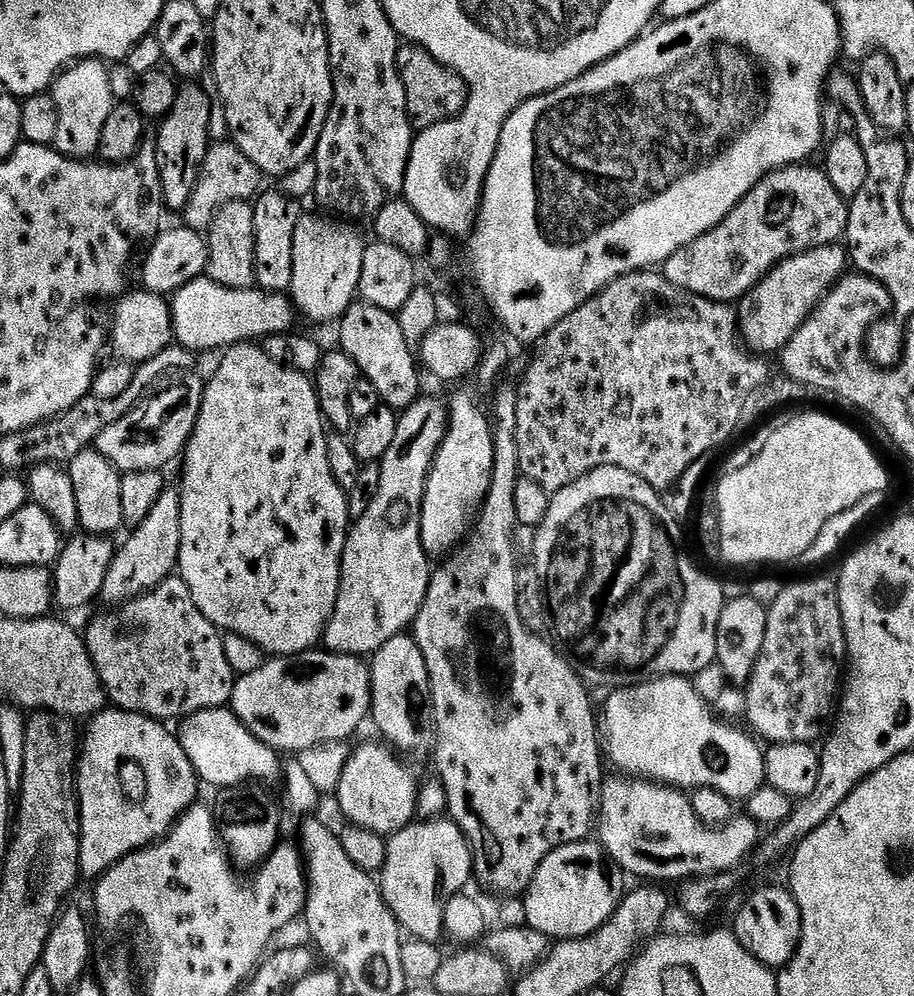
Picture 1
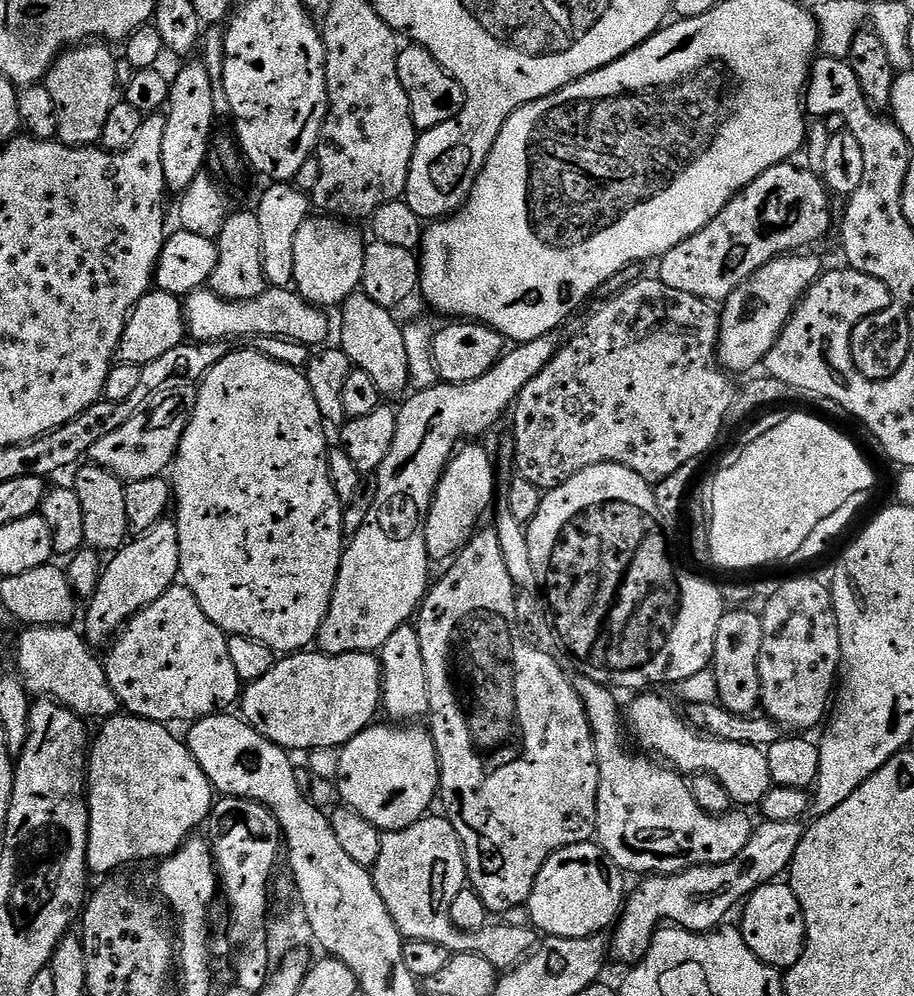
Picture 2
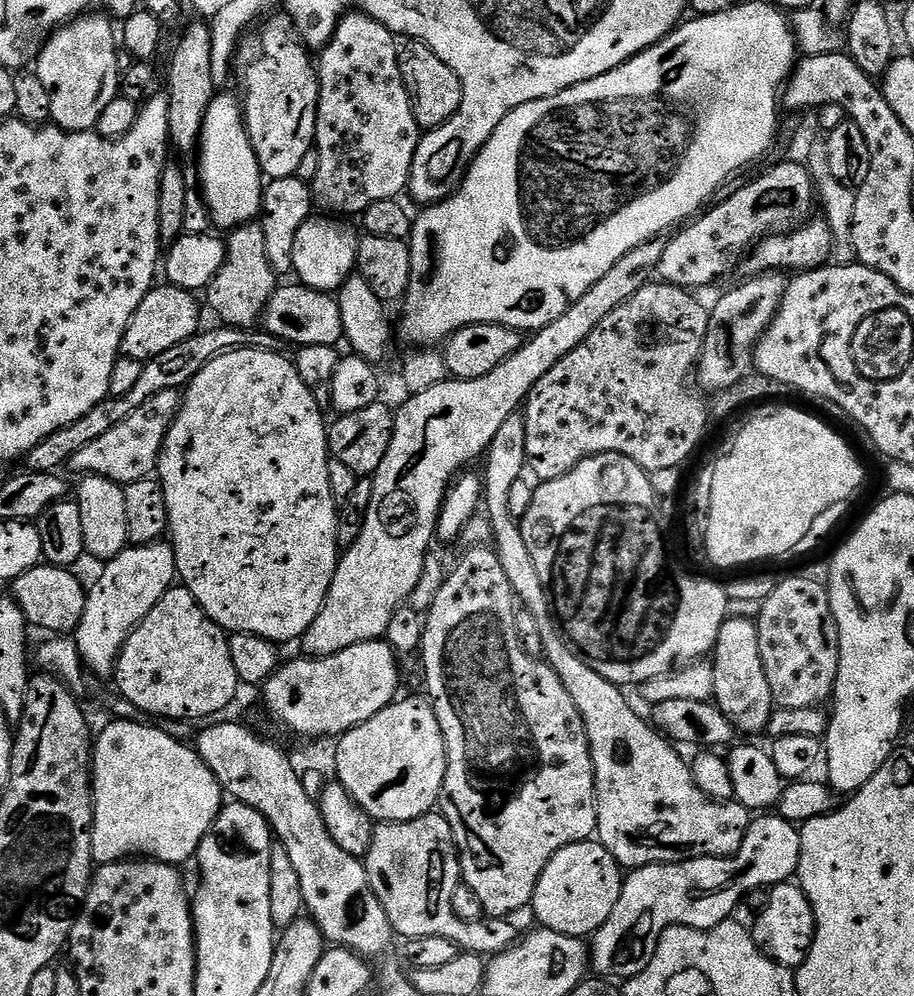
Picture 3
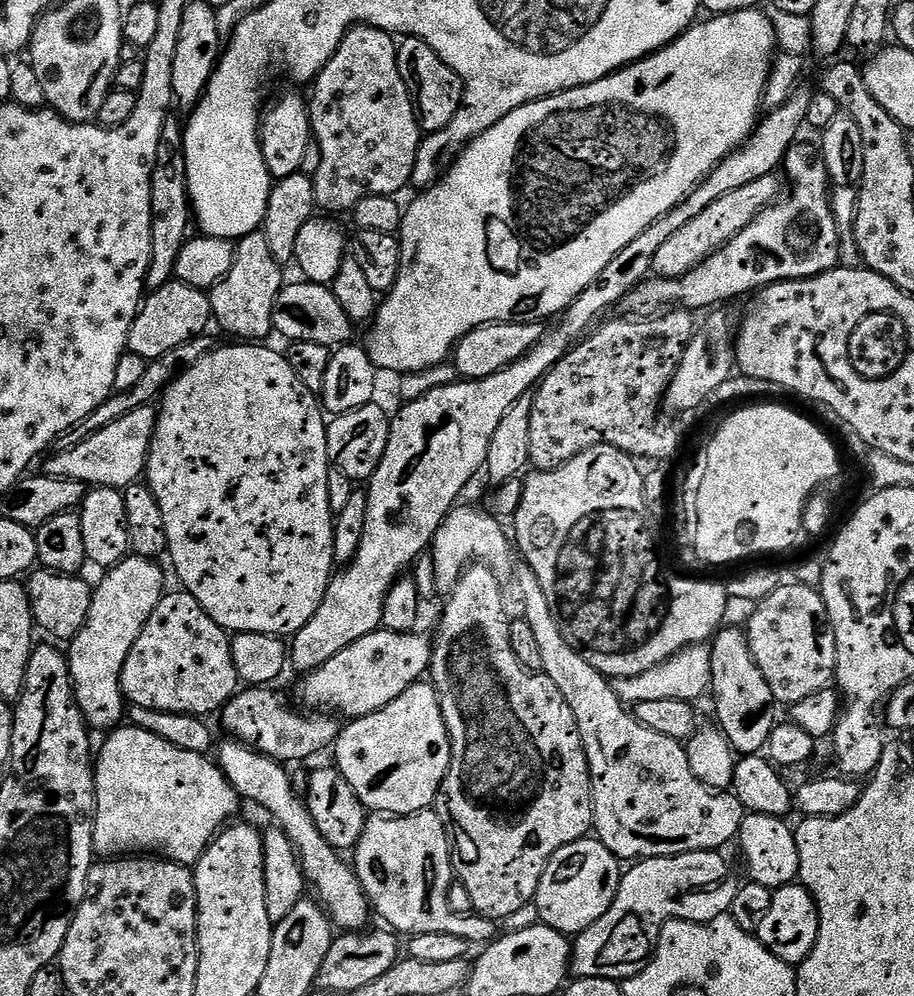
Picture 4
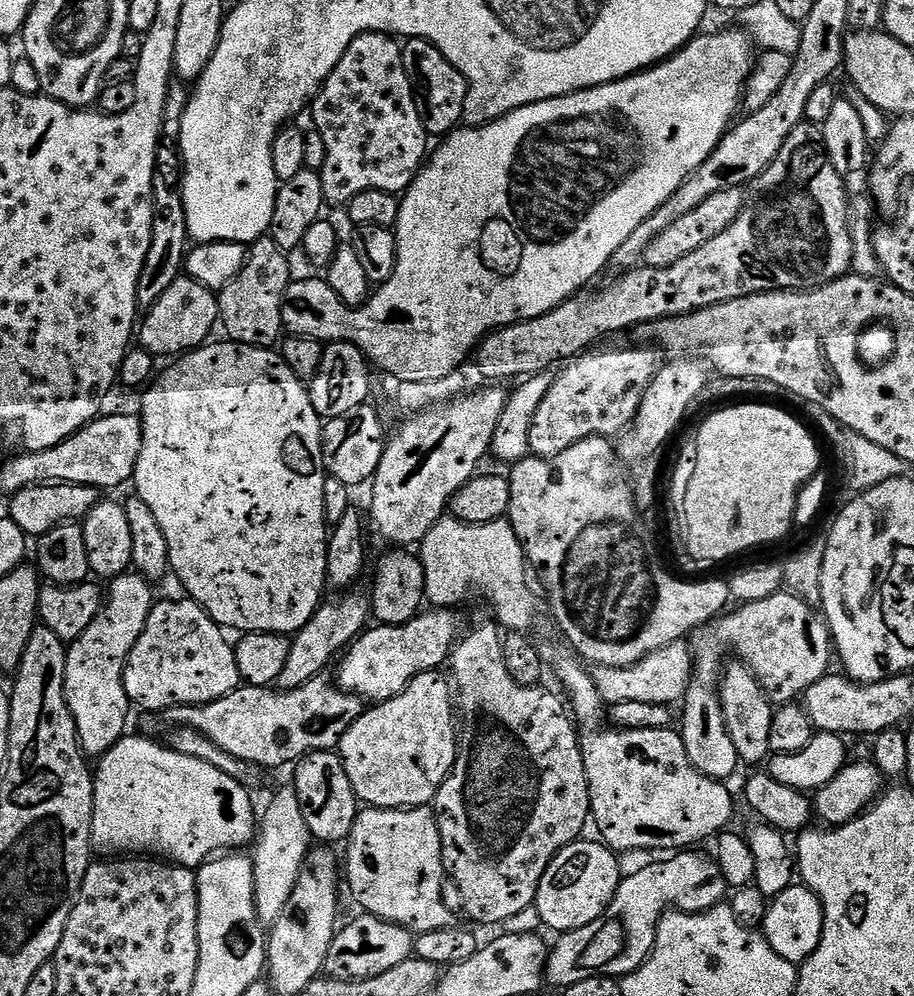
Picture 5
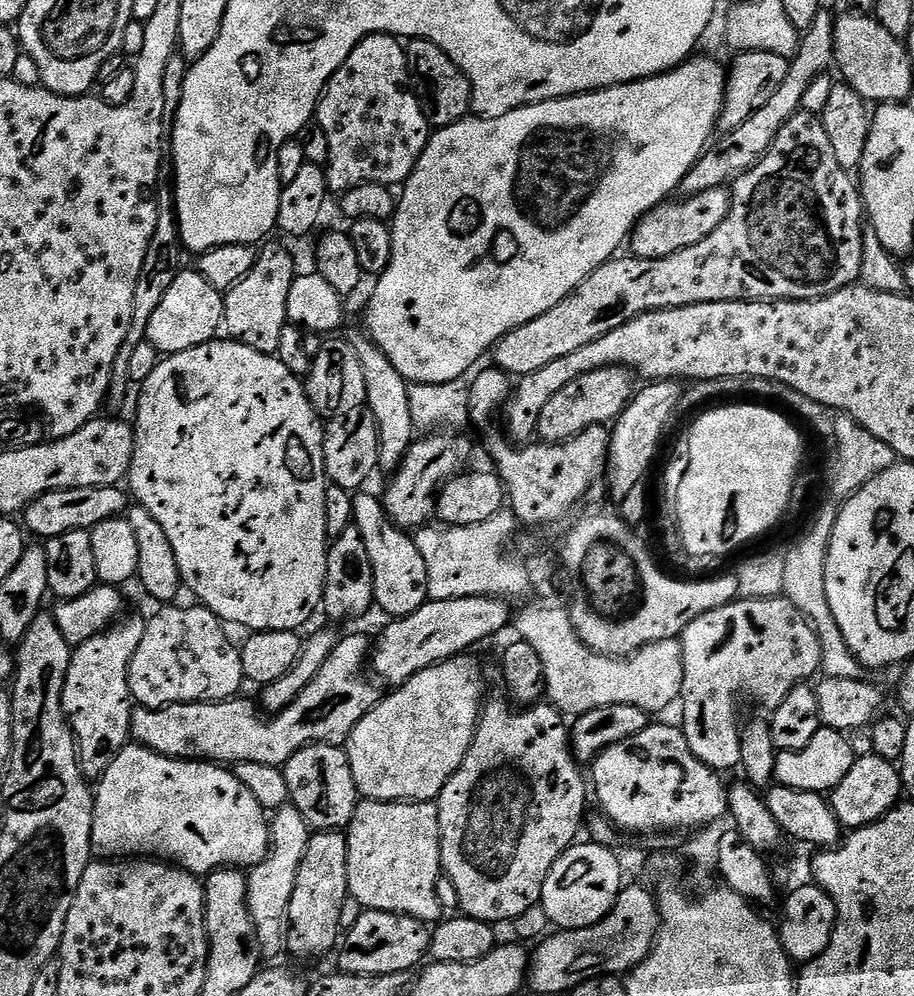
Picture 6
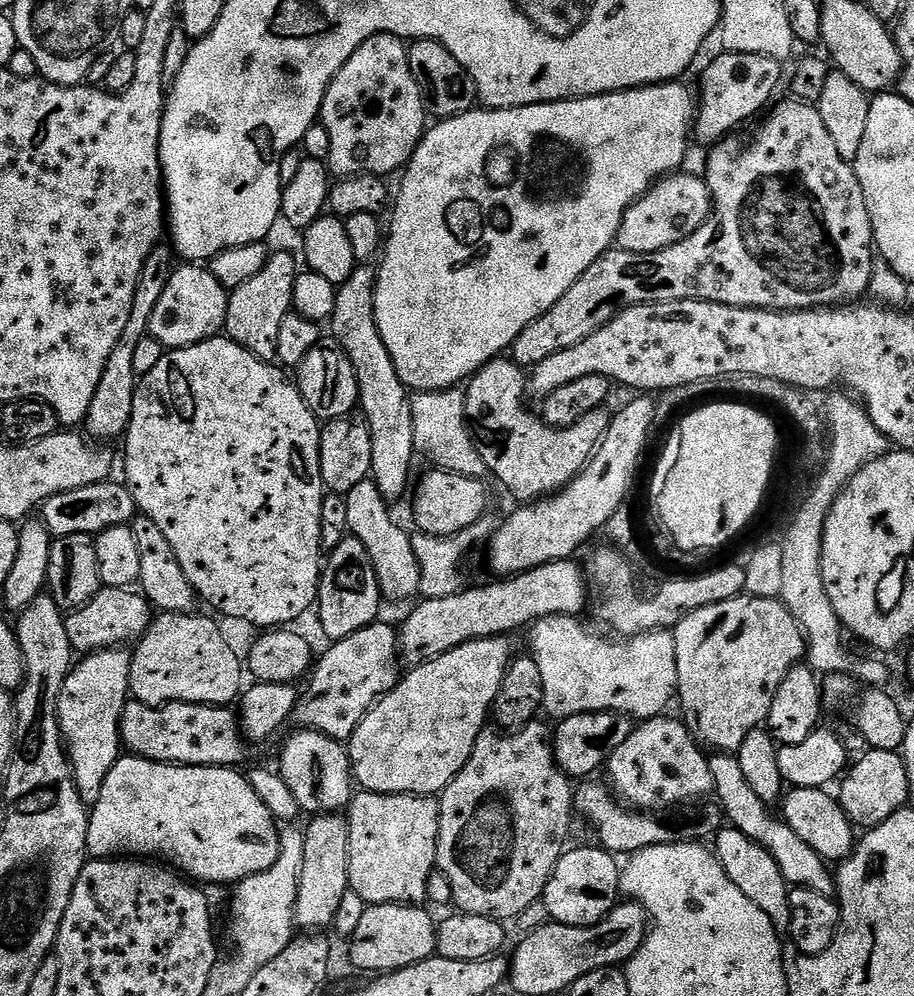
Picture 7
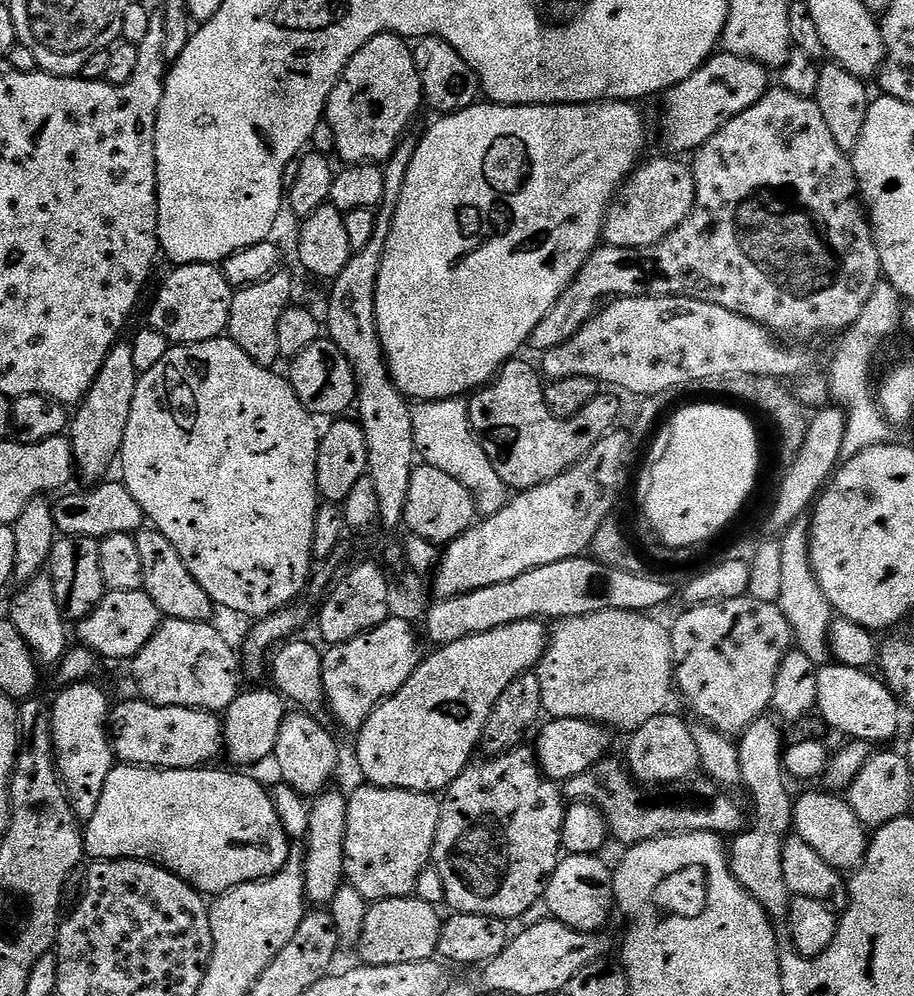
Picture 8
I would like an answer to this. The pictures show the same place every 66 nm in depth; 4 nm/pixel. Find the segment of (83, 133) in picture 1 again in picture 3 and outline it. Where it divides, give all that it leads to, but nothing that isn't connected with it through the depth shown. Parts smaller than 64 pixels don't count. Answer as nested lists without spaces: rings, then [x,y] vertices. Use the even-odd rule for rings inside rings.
[[[96,10],[69,20],[67,24],[63,24],[61,28],[53,32],[34,61],[36,76],[50,93],[51,123],[63,132],[93,131],[98,118],[102,118],[102,113],[106,111],[106,106],[110,106],[110,102],[120,91],[122,73],[118,70],[116,52],[118,32],[115,27],[112,29],[111,22],[113,23],[107,15]]]

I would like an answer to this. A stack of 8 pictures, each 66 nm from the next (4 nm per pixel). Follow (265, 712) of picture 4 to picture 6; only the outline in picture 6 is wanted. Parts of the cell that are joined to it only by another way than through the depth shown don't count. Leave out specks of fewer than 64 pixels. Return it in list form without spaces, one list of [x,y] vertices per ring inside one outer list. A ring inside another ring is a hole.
[[[343,636],[336,641],[334,650],[326,662],[322,662],[322,670],[314,674],[314,678],[281,712],[271,718],[262,714],[248,700],[233,698],[230,700],[207,700],[201,704],[168,704],[165,708],[133,707],[131,739],[141,748],[149,748],[163,756],[177,758],[199,758],[205,762],[215,762],[221,766],[233,766],[240,763],[258,762],[261,766],[274,766],[283,769],[284,763],[298,750],[308,744],[335,744],[344,746],[348,743],[348,735],[366,718],[371,708],[379,704],[382,692],[368,681],[366,669],[370,664],[370,640],[364,636]]]

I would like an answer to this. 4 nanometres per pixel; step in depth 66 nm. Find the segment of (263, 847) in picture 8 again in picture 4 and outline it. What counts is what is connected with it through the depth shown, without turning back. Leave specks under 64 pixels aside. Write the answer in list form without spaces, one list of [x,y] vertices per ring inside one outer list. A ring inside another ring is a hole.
[[[120,726],[105,736],[94,760],[95,855],[124,858],[129,854],[155,854],[176,864],[195,866],[217,832],[242,807],[239,794],[224,777],[219,763],[208,760],[205,754],[179,749],[138,727]]]

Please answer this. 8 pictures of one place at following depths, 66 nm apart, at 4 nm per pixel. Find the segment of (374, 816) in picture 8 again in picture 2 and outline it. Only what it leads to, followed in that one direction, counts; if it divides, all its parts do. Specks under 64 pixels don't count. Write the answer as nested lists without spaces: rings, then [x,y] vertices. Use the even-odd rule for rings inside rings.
[[[437,814],[425,815],[424,819],[414,822],[414,826],[406,826],[402,830],[394,830],[393,832],[386,832],[382,835],[382,846],[378,850],[378,858],[376,864],[370,869],[372,873],[372,881],[378,890],[378,894],[382,894],[382,902],[386,902],[386,910],[390,910],[390,918],[398,926],[400,935],[410,940],[421,940],[422,942],[438,942],[438,946],[446,946],[449,954],[454,952],[469,952],[470,954],[482,954],[482,958],[486,958],[486,962],[490,962],[495,968],[497,973],[503,974],[521,964],[527,956],[532,955],[538,947],[538,933],[535,928],[529,926],[527,928],[515,928],[508,926],[501,922],[492,922],[483,928],[467,932],[458,926],[454,926],[454,922],[450,918],[450,902],[454,902],[455,896],[468,884],[468,867],[464,861],[464,847],[460,844],[458,834],[454,830],[454,826],[443,815]]]

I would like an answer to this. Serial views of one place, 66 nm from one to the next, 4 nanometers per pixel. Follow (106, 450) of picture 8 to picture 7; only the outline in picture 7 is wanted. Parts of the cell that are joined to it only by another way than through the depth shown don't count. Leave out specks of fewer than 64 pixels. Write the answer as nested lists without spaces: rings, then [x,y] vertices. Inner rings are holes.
[[[161,242],[150,254],[150,258],[146,258],[142,266],[142,274],[138,274],[138,286],[134,290],[134,306],[130,306],[130,319],[126,321],[126,326],[122,330],[122,338],[118,338],[114,350],[110,353],[110,359],[106,362],[106,370],[102,370],[102,382],[98,382],[98,390],[94,390],[94,402],[90,402],[86,429],[88,428],[87,435],[93,441],[112,442],[108,440],[116,439],[119,441],[128,431],[138,383],[134,370],[134,350],[138,342],[142,342],[142,338],[148,335],[154,306],[158,306],[158,298],[162,298],[166,290],[166,282],[170,282],[174,271],[172,260],[174,261],[173,249],[167,243]]]

